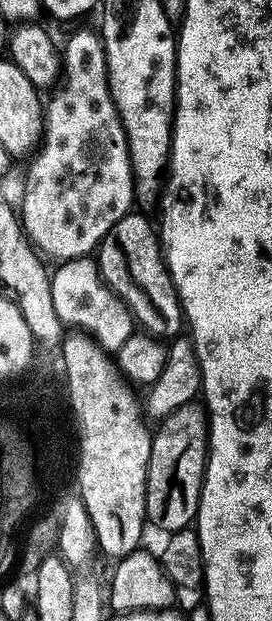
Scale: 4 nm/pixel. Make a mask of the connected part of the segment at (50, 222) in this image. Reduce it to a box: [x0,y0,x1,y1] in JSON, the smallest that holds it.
[20,30,136,260]

